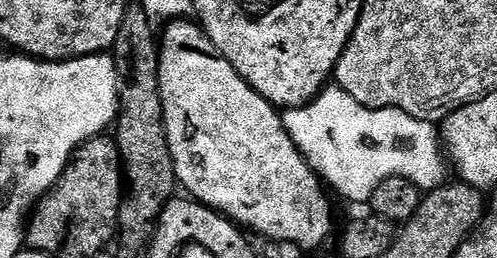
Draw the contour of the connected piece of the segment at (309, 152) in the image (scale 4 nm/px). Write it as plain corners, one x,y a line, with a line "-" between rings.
336,84
304,106
283,109
281,116
288,136
310,169
335,195
350,202
369,203
372,192
392,176
412,180
423,192
447,181
448,162
435,123
416,120
399,110
373,110
352,100

